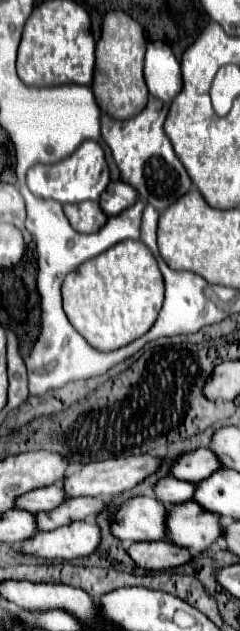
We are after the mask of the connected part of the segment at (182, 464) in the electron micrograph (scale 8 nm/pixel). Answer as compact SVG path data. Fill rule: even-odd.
M196 449L192 453L184 453L178 457L178 461L172 465L172 475L176 475L182 481L198 483L198 481L210 477L218 469L224 469L224 465L214 455L214 451Z

